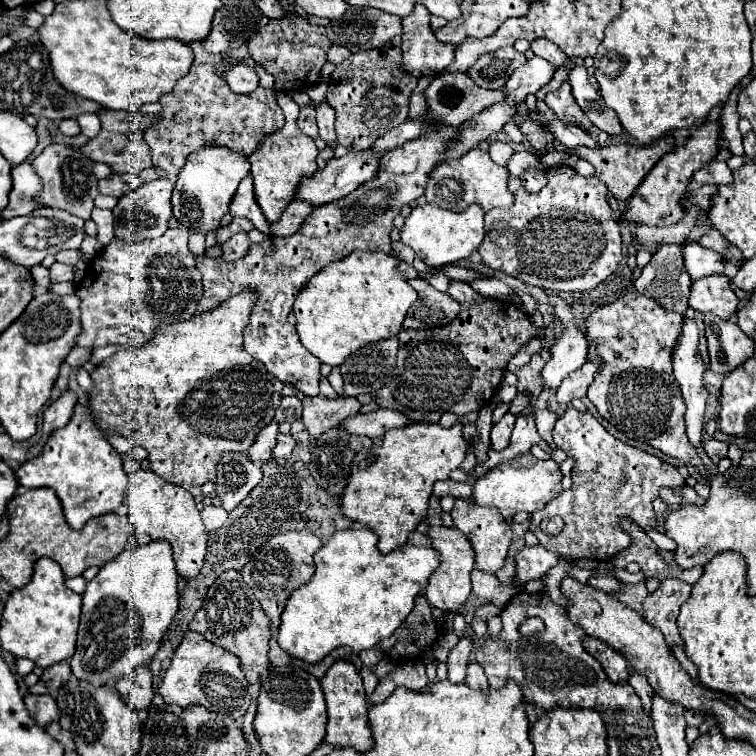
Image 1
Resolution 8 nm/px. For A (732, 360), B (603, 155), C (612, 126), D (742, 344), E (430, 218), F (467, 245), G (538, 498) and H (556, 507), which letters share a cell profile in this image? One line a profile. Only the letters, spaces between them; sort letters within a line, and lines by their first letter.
A D
B
C
E F
G
H

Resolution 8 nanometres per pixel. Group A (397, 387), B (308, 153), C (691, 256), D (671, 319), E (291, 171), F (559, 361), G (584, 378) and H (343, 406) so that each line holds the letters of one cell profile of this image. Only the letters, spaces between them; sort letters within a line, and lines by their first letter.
A
B E
C
D
F
G
H

